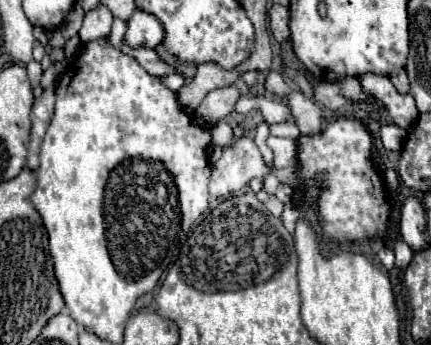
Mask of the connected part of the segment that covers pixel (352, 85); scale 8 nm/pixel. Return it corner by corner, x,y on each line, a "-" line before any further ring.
344,78
344,80
340,80
340,86
342,86
342,94
344,94
344,96
356,98
356,100
364,100
364,102
370,100
370,96
366,96
366,94
360,90
358,78

